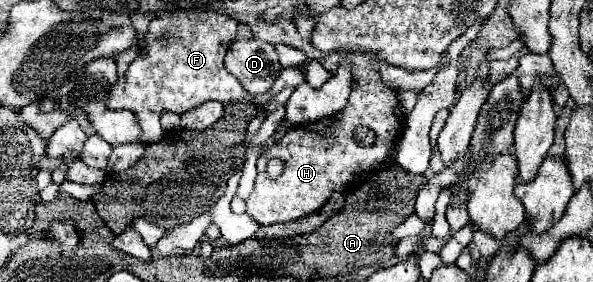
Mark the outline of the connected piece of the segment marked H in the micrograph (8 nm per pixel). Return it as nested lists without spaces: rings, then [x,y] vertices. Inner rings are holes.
[[[347,51],[343,53],[329,53],[323,57],[321,65],[335,75],[341,63],[351,65],[351,77],[355,87],[351,89],[347,105],[331,117],[323,117],[315,123],[297,125],[285,133],[261,159],[257,161],[257,179],[255,189],[247,197],[247,215],[251,215],[259,225],[273,225],[273,223],[287,223],[293,219],[301,219],[327,203],[331,193],[349,191],[357,185],[369,181],[375,173],[379,173],[387,159],[393,155],[405,127],[405,111],[397,101],[397,91],[383,83],[379,71],[373,67],[371,55],[363,51]],[[355,127],[367,127],[375,133],[375,141],[371,145],[359,145],[353,139]],[[281,159],[283,173],[277,179],[267,175],[267,161]]]

